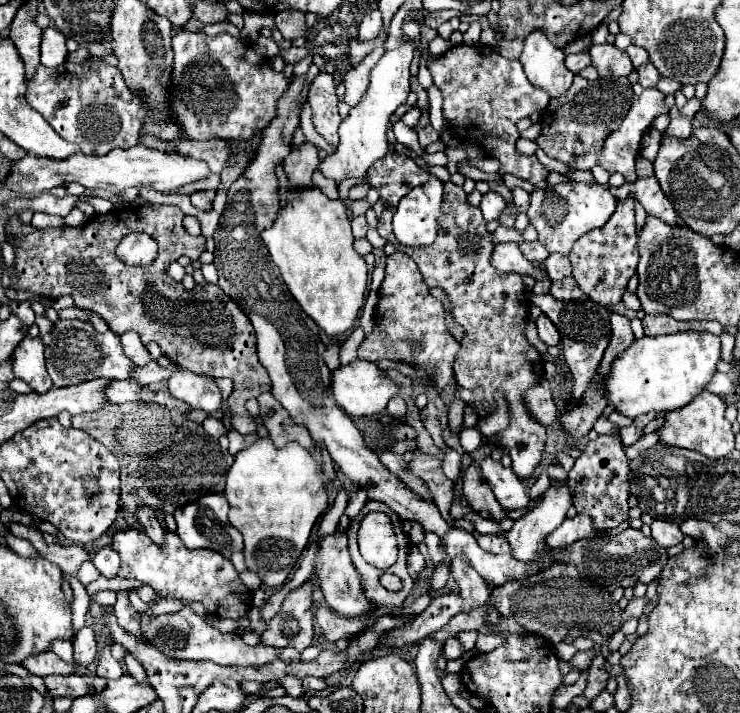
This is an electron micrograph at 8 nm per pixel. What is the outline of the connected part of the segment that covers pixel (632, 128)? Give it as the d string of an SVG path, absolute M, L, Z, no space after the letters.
M633 84L633 104L625 116L625 120L621 122L621 126L609 134L603 142L601 148L601 156L599 156L599 166L603 166L607 172L619 172L625 176L627 182L635 182L635 160L639 156L639 146L641 146L641 138L645 134L645 130L651 126L651 122L659 116L659 114L667 114L669 106L665 104L665 94L659 92L657 88L643 88L641 84Z

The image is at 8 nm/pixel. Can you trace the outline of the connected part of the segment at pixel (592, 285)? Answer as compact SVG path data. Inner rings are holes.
M627 196L625 204L619 204L615 214L603 228L587 232L581 240L575 242L573 250L569 252L569 262L573 266L573 278L577 280L579 288L597 304L609 306L621 302L621 294L627 288L629 278L637 270L637 234L635 234L635 212L633 212L633 198Z

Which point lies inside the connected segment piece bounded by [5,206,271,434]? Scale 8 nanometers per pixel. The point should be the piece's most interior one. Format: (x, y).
(213, 336)

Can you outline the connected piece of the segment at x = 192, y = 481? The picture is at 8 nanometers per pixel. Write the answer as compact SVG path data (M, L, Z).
M113 404L95 414L81 414L73 418L73 426L87 430L95 440L105 444L121 464L121 506L129 512L135 512L139 504L149 504L153 510L173 514L177 508L199 500L205 494L221 494L225 488L227 470L233 464L233 456L219 448L219 442L201 438L201 440L185 440L181 444L181 414L177 410L167 410L161 404Z

